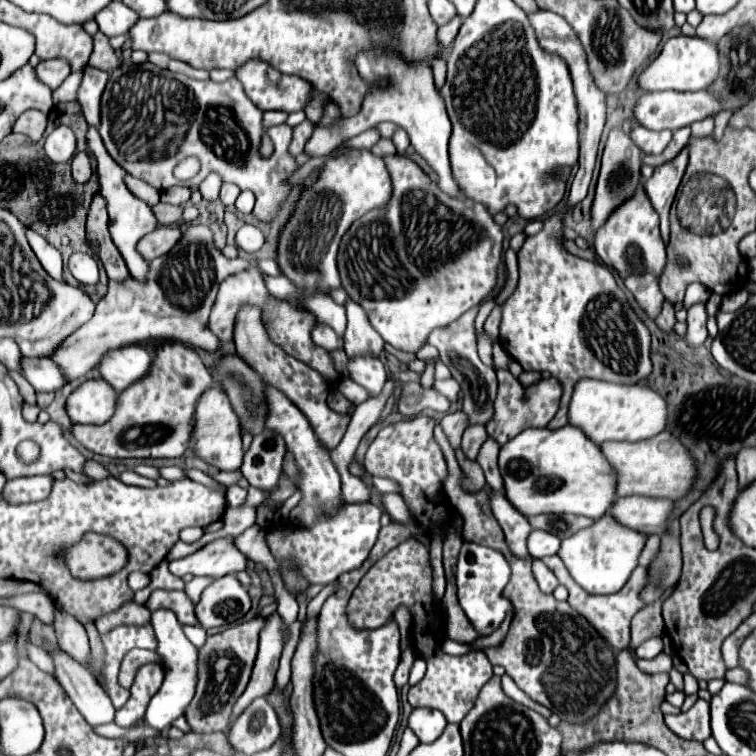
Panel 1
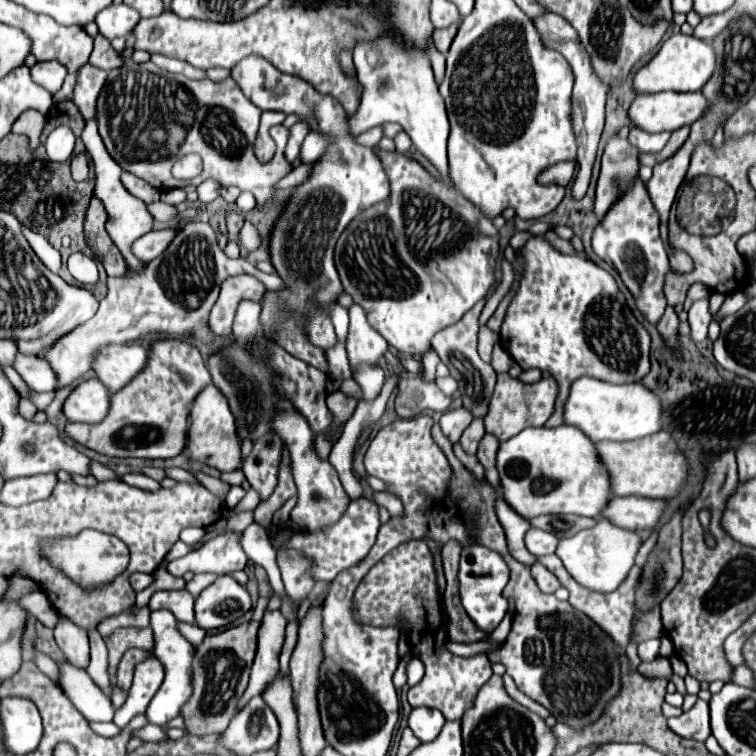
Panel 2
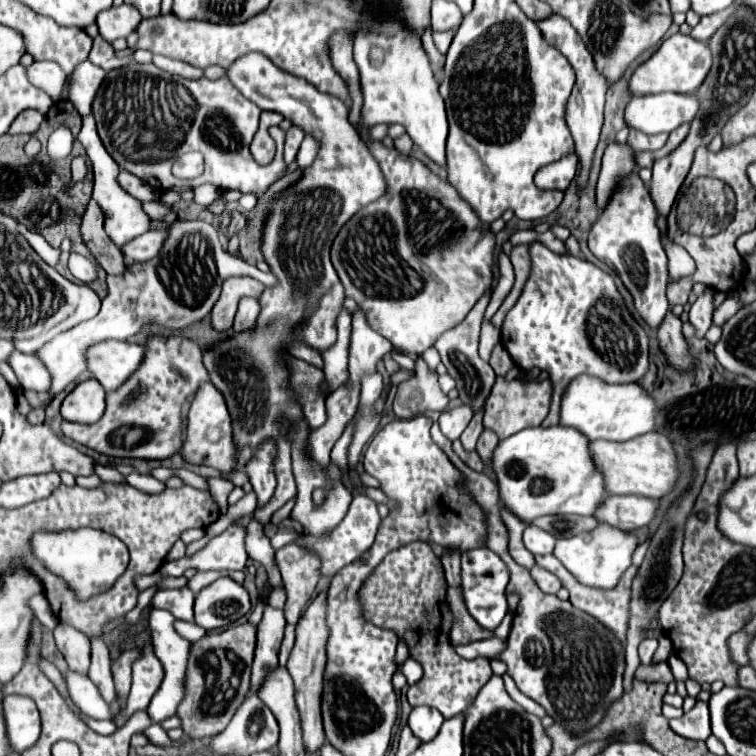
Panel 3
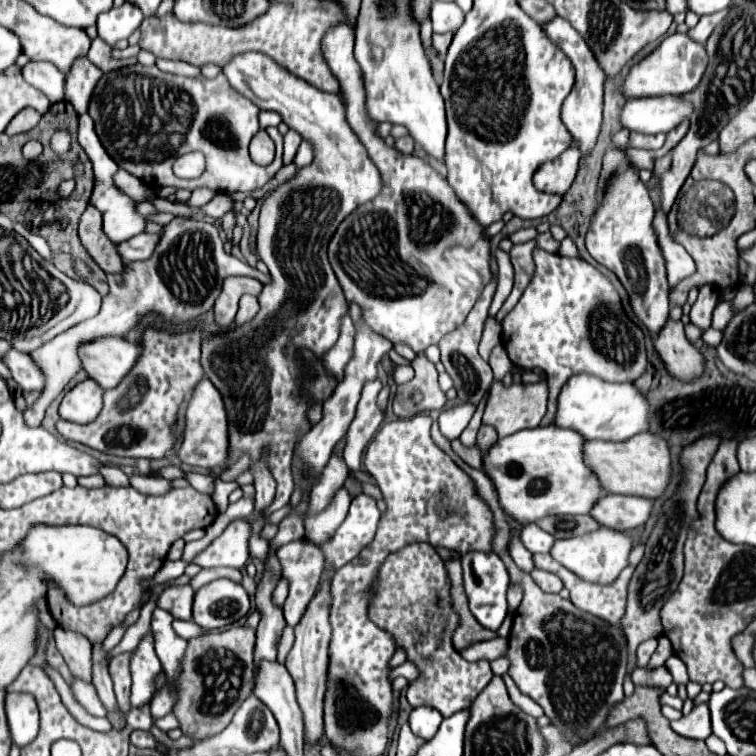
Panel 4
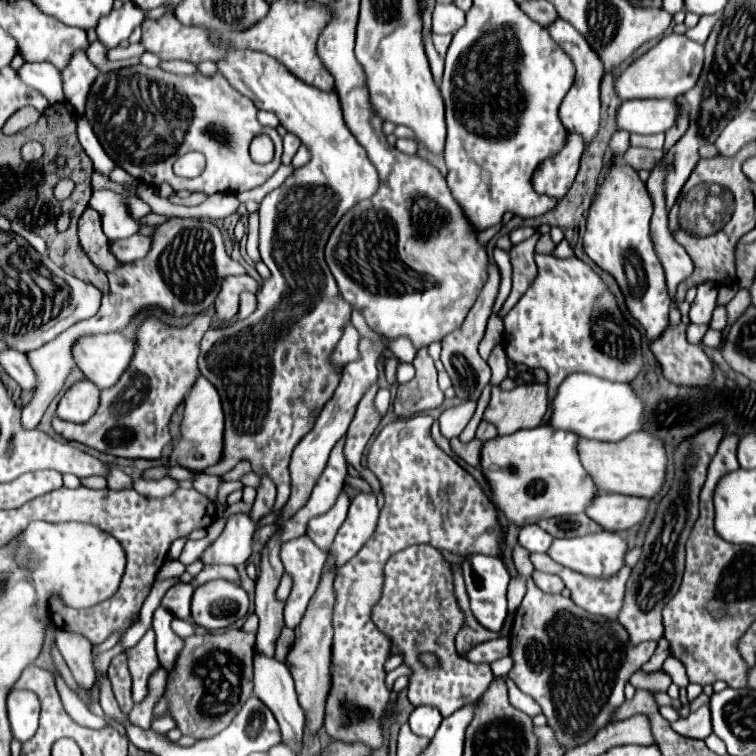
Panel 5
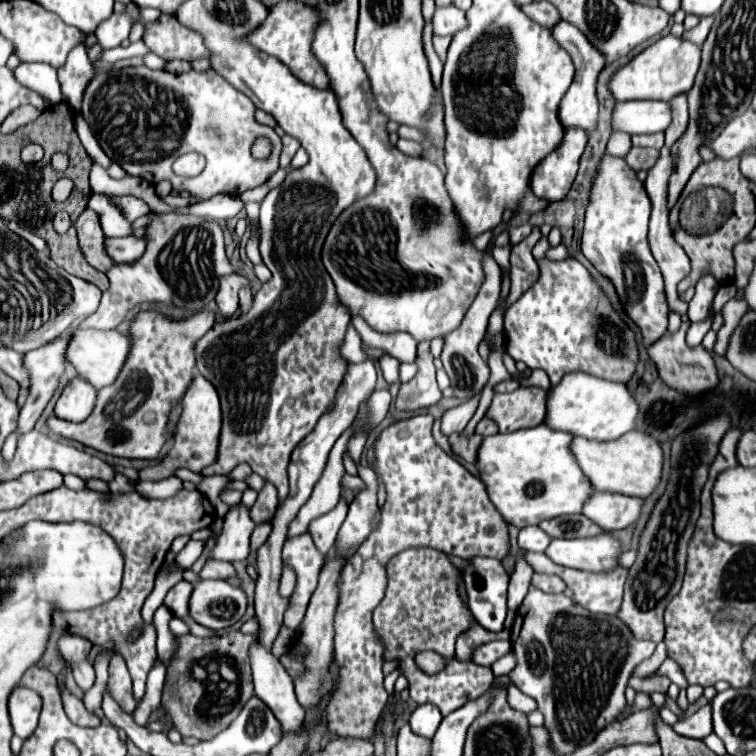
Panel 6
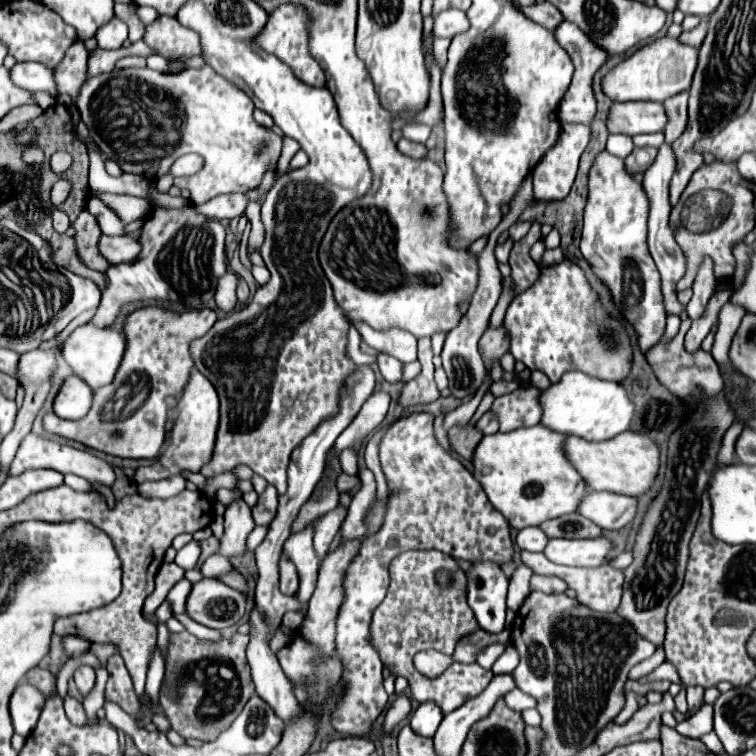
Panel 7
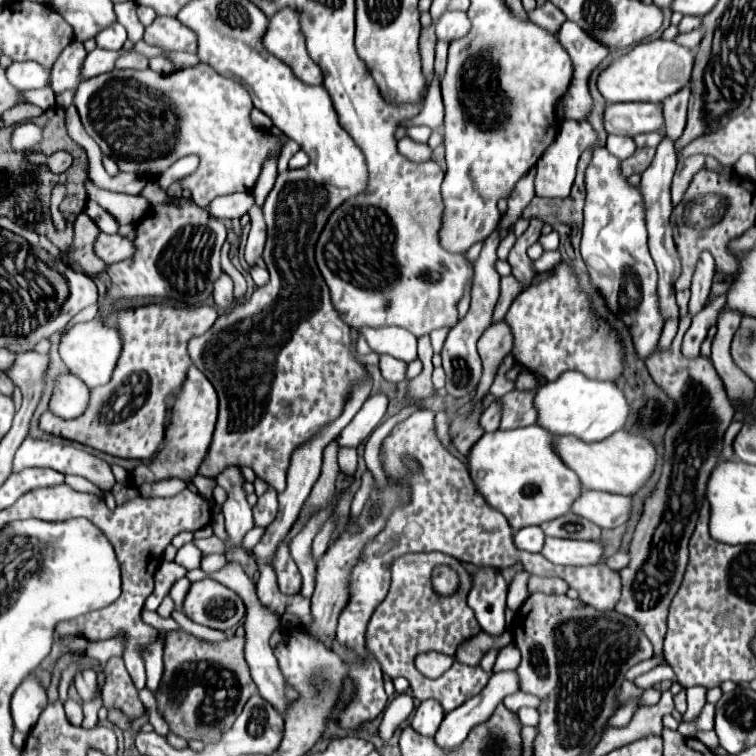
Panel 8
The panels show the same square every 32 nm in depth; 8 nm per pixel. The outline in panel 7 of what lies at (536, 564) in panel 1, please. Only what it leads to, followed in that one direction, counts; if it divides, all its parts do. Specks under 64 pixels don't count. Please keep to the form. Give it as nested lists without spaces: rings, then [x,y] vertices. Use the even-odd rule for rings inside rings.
[[[534,574],[530,578],[530,590],[540,590],[540,592],[546,592],[546,594],[560,594],[560,592],[566,592],[566,582],[562,578],[556,578],[556,576],[538,576]]]

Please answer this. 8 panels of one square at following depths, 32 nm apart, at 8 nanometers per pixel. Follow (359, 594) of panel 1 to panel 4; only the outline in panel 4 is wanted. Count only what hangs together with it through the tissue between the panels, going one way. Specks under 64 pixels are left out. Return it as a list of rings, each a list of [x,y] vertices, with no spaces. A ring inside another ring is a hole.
[[[410,544],[390,554],[380,570],[380,584],[368,614],[378,628],[394,636],[396,648],[404,648],[408,660],[420,672],[408,686],[408,702],[414,708],[432,706],[444,718],[470,708],[494,674],[486,660],[468,662],[454,650],[452,634],[458,626],[458,612],[452,606],[444,560],[430,544]]]

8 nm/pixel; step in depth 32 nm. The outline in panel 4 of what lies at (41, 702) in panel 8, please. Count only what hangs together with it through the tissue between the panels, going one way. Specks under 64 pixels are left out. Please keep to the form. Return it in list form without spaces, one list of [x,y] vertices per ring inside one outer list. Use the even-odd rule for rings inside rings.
[[[10,692],[6,696],[6,714],[12,742],[20,748],[30,744],[38,734],[38,704],[26,692]]]

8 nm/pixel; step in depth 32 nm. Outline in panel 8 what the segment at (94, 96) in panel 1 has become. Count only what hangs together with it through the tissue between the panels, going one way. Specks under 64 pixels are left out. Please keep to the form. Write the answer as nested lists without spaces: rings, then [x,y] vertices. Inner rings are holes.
[[[74,40],[62,50],[62,56],[58,56],[54,66],[50,68],[50,86],[54,92],[64,92],[68,88],[76,90],[76,86],[82,80],[80,68],[82,68],[84,56],[86,56],[86,50],[78,40]]]

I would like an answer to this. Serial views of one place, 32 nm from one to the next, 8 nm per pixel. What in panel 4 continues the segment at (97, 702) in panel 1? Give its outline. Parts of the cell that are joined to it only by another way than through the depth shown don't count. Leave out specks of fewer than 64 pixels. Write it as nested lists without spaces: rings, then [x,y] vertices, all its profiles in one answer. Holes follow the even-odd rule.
[[[74,680],[72,692],[74,692],[74,696],[78,698],[78,702],[80,702],[90,714],[94,714],[94,716],[106,716],[106,708],[102,706],[94,684],[86,684],[86,682],[82,682],[82,680]]]

